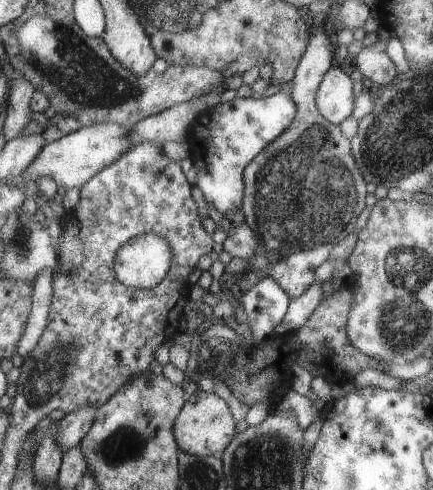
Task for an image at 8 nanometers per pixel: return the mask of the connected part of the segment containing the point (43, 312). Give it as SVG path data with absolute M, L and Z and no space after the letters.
M50 268L42 270L33 285L35 292L32 311L29 315L25 334L22 336L17 349L17 353L24 359L33 353L46 331L51 305L53 304L54 282L54 269Z

